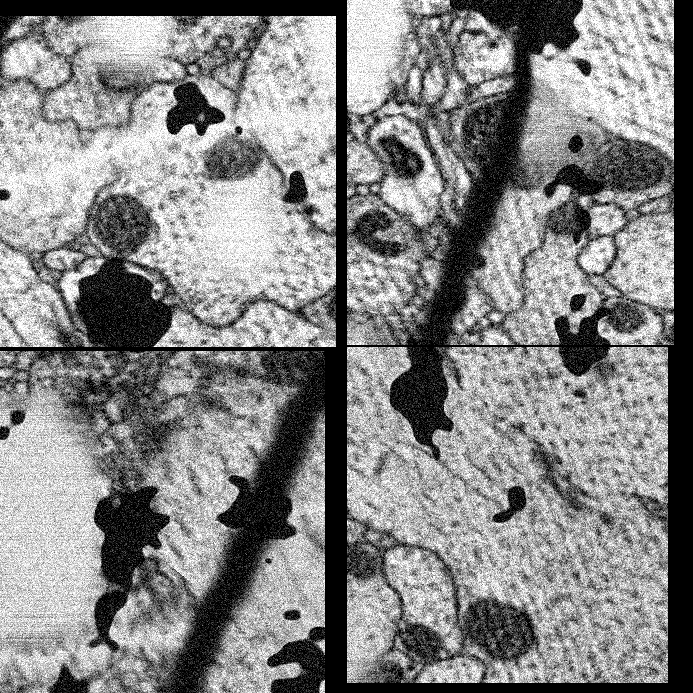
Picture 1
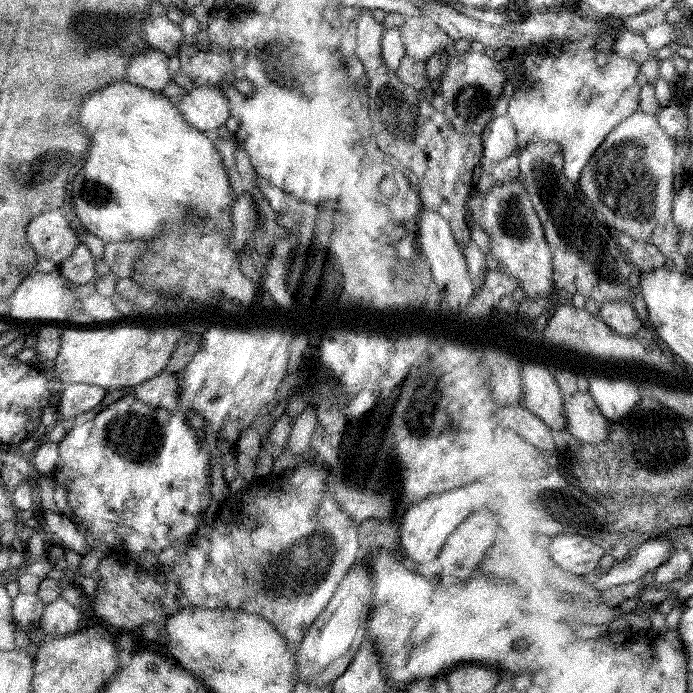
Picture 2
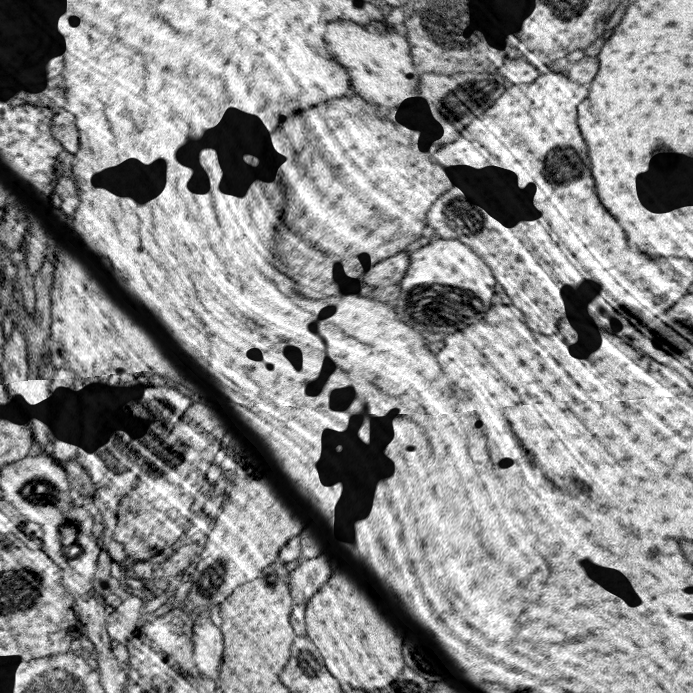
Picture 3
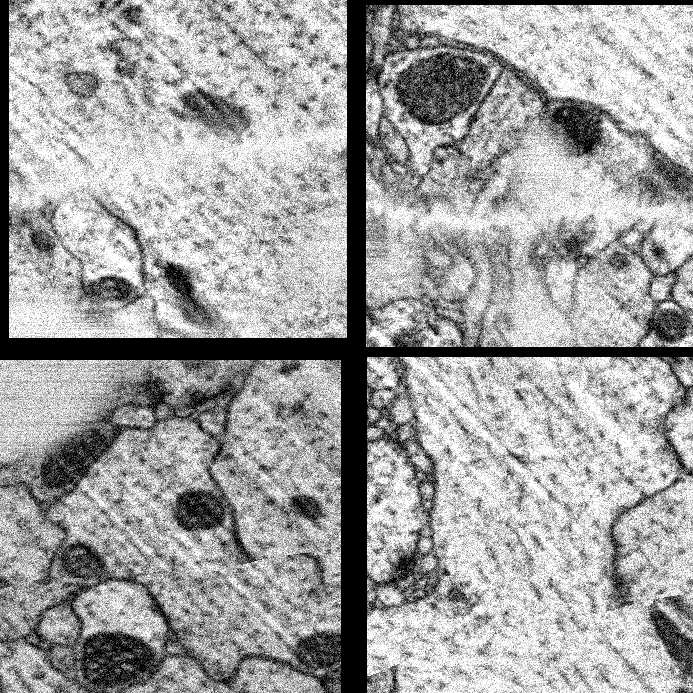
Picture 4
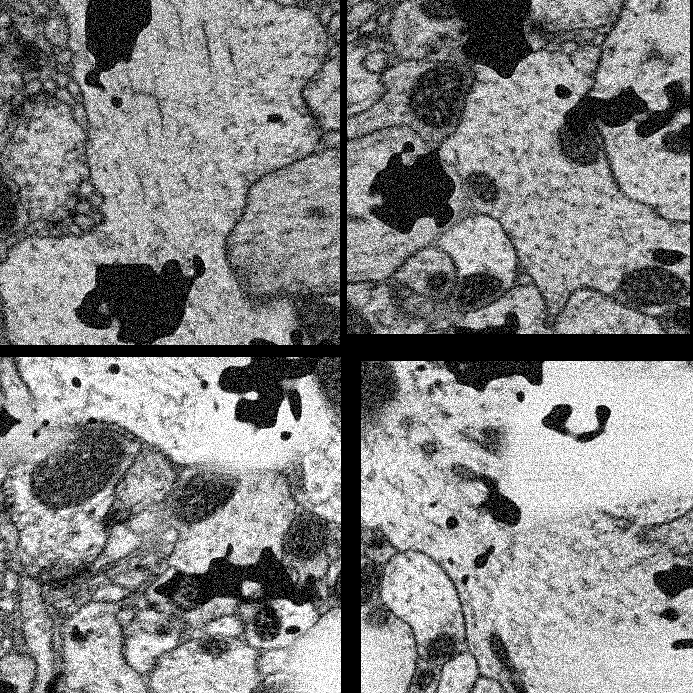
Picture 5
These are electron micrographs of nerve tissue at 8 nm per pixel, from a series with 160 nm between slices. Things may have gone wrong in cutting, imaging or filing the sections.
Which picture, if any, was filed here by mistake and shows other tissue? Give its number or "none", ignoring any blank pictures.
2

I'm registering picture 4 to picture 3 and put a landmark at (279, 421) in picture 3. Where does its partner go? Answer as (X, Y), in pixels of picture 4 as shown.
(653, 65)

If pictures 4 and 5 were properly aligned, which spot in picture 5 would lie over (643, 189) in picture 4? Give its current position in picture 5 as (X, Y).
(285, 549)

